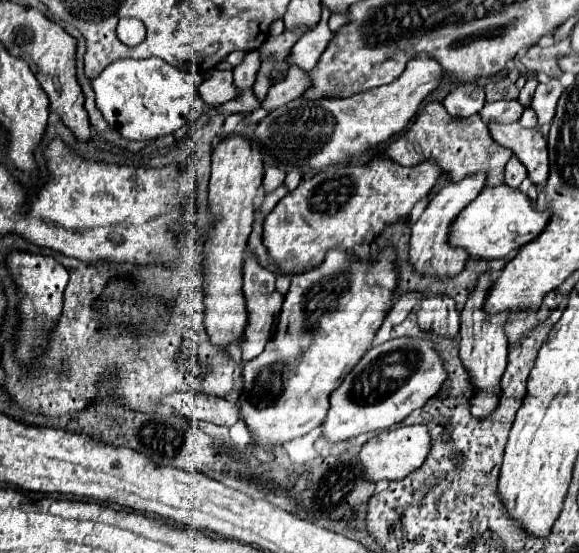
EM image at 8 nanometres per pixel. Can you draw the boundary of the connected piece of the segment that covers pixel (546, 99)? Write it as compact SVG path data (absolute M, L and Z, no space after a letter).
M551 79L547 83L539 83L531 101L531 107L537 111L539 117L539 125L551 123L553 115L555 115L555 105L563 93L563 85L559 79Z

